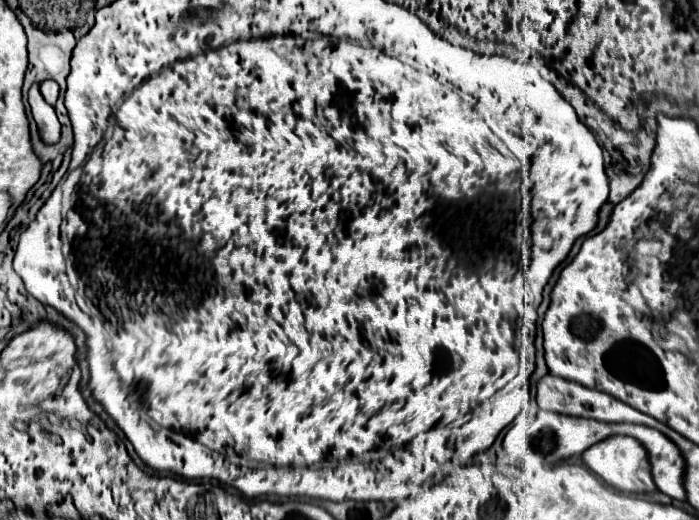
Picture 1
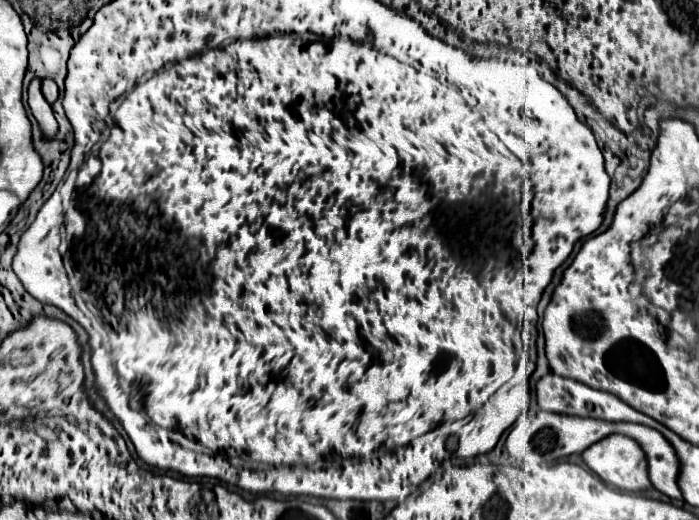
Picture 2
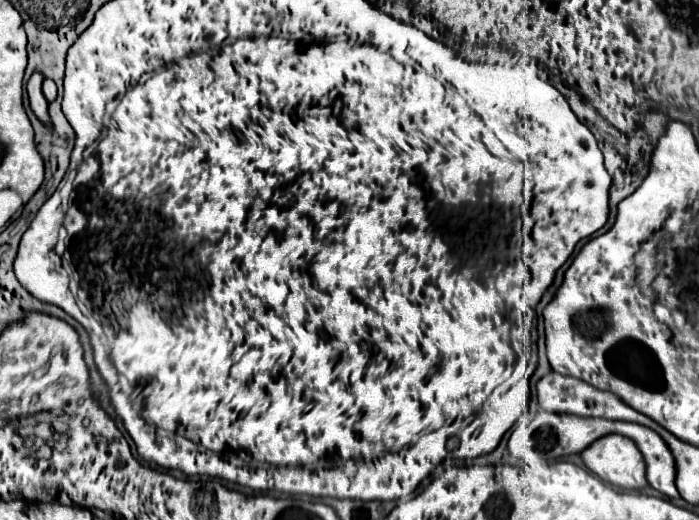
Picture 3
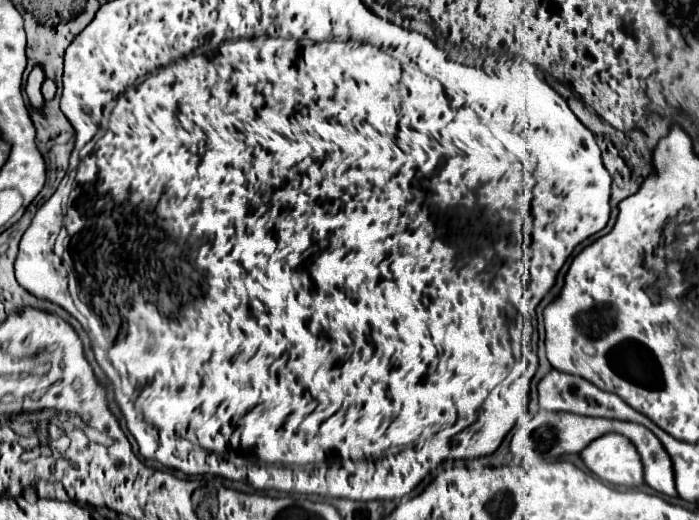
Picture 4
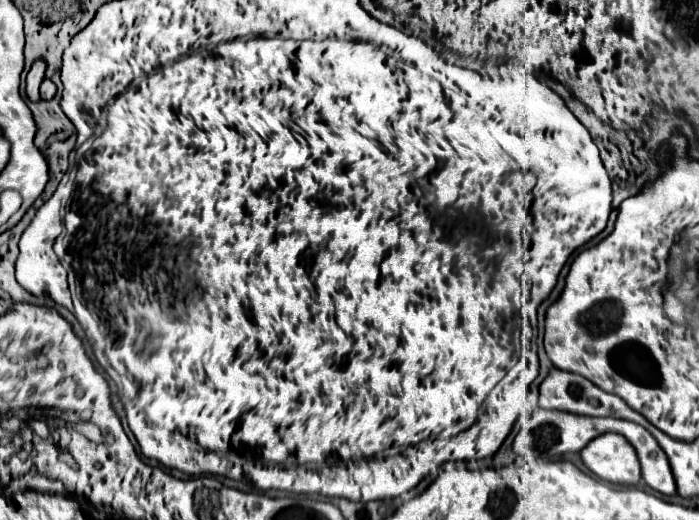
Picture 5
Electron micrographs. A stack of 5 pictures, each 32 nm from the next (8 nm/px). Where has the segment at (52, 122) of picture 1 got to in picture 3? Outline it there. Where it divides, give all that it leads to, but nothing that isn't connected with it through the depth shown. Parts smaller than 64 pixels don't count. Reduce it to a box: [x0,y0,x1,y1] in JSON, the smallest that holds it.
[26,72,50,124]

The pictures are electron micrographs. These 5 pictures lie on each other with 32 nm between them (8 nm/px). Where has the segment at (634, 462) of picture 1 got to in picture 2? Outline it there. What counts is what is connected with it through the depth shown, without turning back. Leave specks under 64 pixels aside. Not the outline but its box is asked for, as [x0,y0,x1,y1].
[582,434,650,492]

